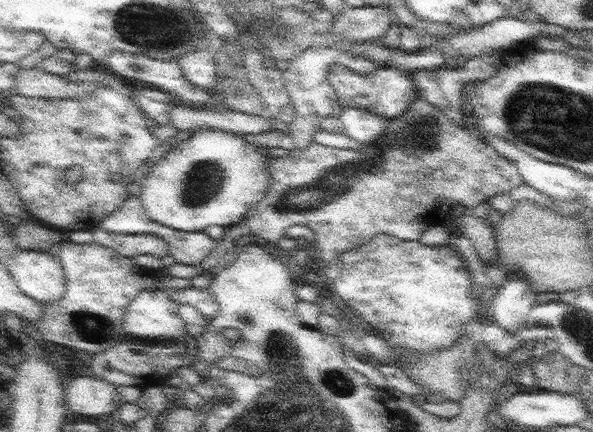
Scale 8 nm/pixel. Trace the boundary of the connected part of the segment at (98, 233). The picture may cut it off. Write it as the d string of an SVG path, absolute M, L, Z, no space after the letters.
M94 227L93 236L94 243L101 246L108 246L116 253L134 257L142 254L154 255L154 258L162 259L166 255L170 255L168 242L163 237L155 234L116 234L116 232L108 232L104 228Z

